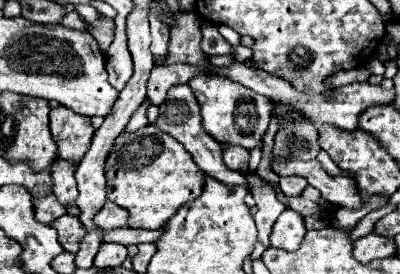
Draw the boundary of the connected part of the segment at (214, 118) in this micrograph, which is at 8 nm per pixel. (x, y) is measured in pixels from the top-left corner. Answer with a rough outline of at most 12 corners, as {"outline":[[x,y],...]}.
{"outline":[[201,72],[189,80],[203,128],[221,144],[257,146],[275,104]]}

